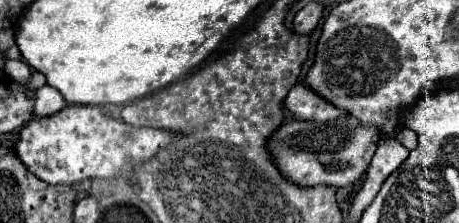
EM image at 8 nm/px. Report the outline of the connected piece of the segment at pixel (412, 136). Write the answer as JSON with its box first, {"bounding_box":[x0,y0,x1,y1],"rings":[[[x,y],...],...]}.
{"bounding_box":[398,127,418,149],"rings":[[[404,127],[404,129],[400,129],[400,131],[398,131],[398,141],[400,141],[404,147],[416,149],[416,145],[418,145],[418,133],[416,133],[414,129]]]}

